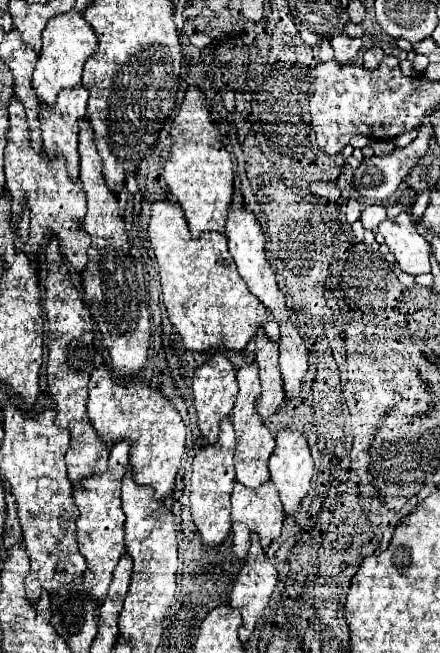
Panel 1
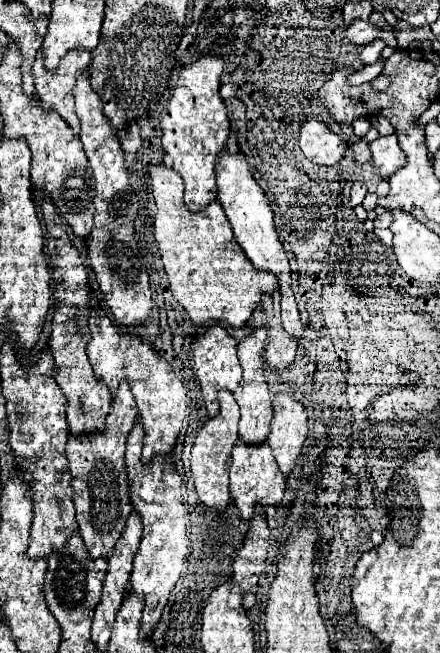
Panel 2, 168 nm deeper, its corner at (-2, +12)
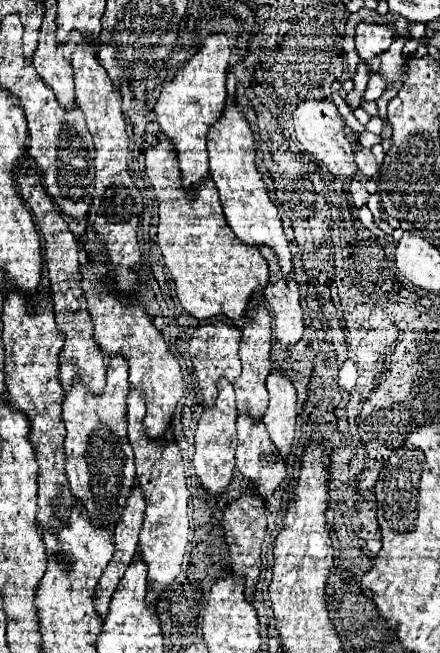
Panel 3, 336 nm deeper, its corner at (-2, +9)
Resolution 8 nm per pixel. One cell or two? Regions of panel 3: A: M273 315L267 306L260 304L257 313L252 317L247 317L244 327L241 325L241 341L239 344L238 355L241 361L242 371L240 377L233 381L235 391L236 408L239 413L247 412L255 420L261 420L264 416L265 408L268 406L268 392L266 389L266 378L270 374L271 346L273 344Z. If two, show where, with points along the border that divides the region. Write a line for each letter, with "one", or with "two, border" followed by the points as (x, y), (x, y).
A: one

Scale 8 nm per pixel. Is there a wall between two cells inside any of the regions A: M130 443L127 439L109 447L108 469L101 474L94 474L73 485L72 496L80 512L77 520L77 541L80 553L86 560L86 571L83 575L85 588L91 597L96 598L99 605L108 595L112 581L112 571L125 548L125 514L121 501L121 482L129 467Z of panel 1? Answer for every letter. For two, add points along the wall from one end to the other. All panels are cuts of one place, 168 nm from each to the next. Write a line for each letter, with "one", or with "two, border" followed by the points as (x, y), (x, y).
A: one

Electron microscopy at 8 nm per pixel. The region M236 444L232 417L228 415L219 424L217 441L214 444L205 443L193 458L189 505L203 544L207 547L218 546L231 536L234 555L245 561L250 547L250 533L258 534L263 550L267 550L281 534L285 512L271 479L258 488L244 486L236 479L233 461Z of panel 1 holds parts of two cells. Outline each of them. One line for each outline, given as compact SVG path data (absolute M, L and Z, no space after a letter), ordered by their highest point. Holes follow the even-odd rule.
M231 415L222 418L219 424L219 435L214 444L204 446L194 456L190 482L189 505L191 516L201 540L207 547L218 546L231 533L230 497L234 487L236 473L233 456L236 449L235 428Z
M235 479L231 503L231 533L232 545L231 549L238 557L245 561L250 547L250 533L255 532L260 538L260 544L263 550L267 550L270 543L278 538L281 534L283 520L285 518L284 507L279 498L278 490L275 488L271 479L268 479L262 487L250 488L241 484Z

